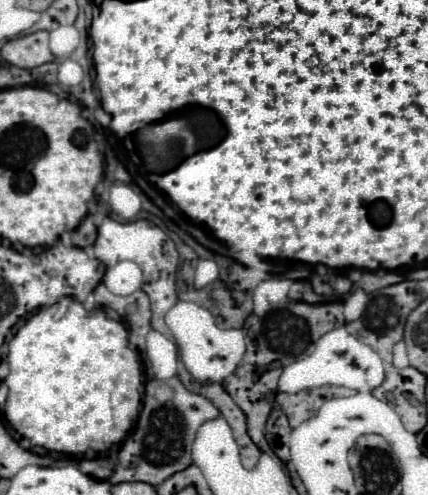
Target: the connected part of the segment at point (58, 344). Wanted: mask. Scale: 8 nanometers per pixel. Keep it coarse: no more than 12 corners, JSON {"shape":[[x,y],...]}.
{"shape":[[64,297],[8,342],[4,416],[104,452],[140,410],[126,326]]}

